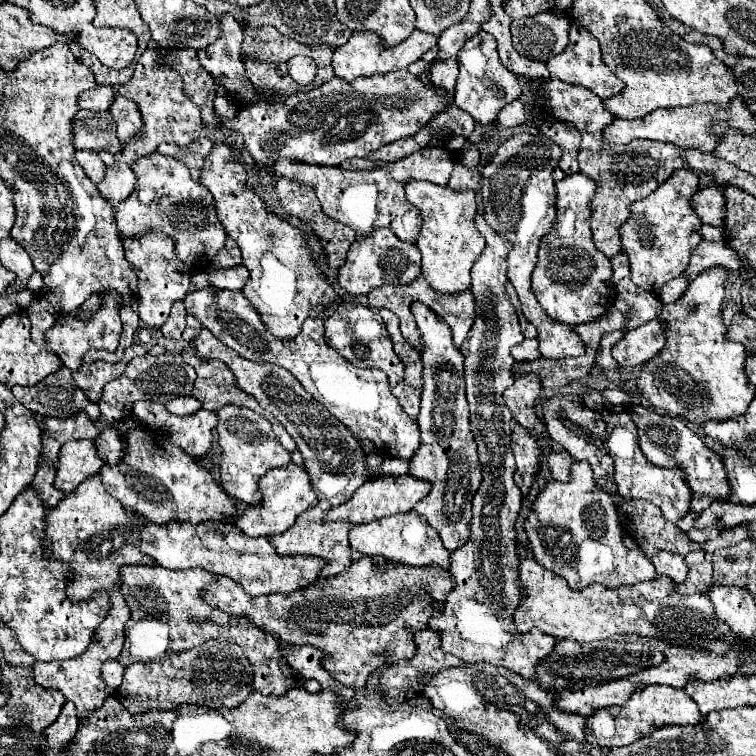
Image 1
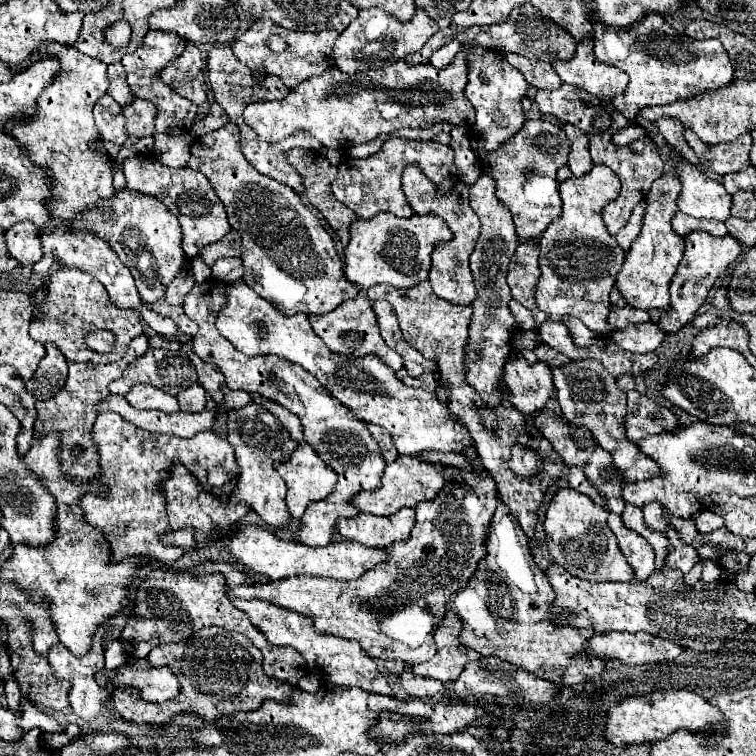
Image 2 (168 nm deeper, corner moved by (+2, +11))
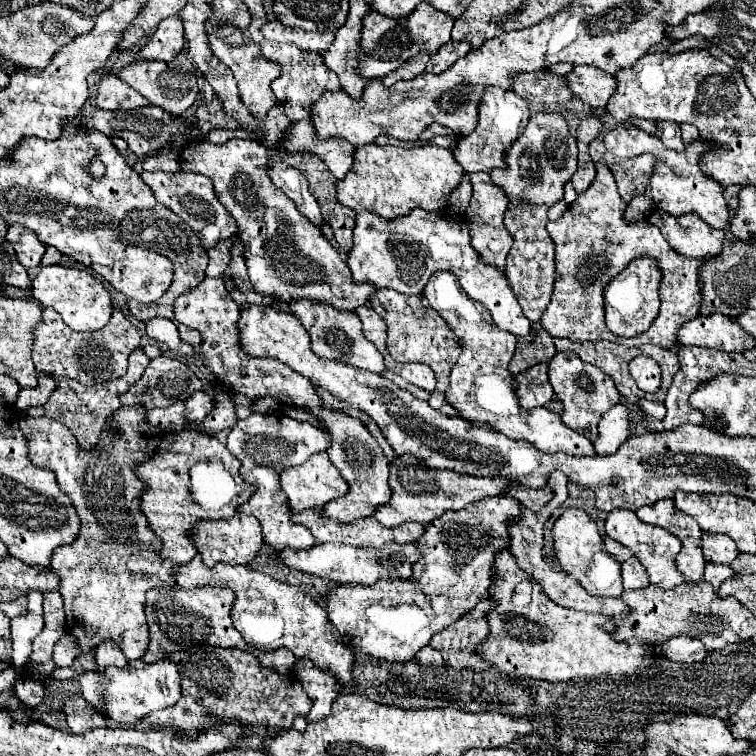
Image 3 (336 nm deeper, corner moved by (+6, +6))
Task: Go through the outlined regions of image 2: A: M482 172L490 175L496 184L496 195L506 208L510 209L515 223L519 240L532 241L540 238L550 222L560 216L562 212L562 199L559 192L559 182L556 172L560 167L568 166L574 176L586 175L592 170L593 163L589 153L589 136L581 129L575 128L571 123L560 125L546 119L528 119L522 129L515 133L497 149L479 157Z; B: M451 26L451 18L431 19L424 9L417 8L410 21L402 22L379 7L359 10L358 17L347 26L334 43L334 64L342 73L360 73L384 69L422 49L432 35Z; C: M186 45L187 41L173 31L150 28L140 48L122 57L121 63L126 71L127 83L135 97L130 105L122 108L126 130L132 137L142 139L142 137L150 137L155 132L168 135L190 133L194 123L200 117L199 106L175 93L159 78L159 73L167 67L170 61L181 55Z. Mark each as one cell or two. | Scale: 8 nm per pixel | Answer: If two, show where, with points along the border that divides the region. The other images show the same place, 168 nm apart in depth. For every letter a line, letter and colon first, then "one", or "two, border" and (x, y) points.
A: two, border (563, 125), (563, 130), (570, 144), (567, 165)
B: one
C: two, border (135, 98), (139, 97), (149, 100), (157, 109), (154, 118), (155, 131)

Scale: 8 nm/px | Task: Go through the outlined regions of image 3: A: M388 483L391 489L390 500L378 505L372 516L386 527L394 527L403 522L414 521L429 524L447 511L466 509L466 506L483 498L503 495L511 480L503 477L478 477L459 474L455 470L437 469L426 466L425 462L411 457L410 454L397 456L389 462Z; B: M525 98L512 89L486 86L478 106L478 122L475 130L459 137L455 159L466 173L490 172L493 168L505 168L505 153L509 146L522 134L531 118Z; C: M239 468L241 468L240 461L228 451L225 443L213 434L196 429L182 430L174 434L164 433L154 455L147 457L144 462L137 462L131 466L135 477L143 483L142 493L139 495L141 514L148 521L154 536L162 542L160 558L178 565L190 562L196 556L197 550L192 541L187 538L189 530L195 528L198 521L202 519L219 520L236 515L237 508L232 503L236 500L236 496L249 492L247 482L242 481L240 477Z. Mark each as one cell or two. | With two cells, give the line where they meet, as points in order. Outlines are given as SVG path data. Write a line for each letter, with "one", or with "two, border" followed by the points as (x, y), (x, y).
A: one
B: one
C: one

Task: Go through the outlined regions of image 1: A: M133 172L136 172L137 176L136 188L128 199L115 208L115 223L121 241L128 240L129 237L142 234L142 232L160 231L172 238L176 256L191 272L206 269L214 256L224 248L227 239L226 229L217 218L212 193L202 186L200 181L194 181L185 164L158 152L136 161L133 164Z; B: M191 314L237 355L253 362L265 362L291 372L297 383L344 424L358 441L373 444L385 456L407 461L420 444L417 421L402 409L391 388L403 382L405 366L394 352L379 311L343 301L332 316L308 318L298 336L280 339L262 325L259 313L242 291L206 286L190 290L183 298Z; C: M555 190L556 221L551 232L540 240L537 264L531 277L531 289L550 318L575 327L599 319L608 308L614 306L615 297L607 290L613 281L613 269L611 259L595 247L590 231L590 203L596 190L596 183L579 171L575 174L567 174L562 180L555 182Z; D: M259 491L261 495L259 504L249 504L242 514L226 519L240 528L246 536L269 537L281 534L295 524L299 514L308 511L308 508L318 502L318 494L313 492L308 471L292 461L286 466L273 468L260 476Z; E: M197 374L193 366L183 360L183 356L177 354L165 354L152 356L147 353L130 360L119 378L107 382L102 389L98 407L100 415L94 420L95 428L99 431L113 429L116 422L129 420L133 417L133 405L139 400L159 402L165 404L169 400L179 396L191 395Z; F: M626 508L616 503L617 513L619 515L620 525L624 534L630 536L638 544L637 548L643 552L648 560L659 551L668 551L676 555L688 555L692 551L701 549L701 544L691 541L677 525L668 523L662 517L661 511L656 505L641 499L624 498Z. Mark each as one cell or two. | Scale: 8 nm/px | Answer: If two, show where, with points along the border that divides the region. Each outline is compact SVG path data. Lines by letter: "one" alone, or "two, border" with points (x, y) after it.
A: one
B: two, border (325, 318), (323, 327), (327, 344), (357, 367), (379, 368), (385, 374), (390, 388)
C: one
D: one
E: one
F: one

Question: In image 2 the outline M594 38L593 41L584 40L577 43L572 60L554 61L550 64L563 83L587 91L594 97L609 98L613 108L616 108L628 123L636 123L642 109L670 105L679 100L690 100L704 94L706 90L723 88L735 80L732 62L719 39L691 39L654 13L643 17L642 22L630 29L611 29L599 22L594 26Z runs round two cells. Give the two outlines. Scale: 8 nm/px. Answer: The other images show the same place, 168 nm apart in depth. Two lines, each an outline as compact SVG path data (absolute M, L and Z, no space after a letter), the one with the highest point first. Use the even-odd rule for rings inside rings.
M650 13L643 21L630 29L611 29L600 22L594 26L594 56L607 65L613 65L625 71L629 83L623 93L611 99L613 108L620 112L628 123L636 123L639 113L647 107L670 105L679 100L690 100L704 94L706 90L715 90L728 86L735 80L732 62L719 39L696 40L677 31L660 15Z
M591 40L577 43L572 60L551 62L563 83L587 91L590 95L610 100L623 93L629 83L625 71L613 65L601 63L594 56Z

